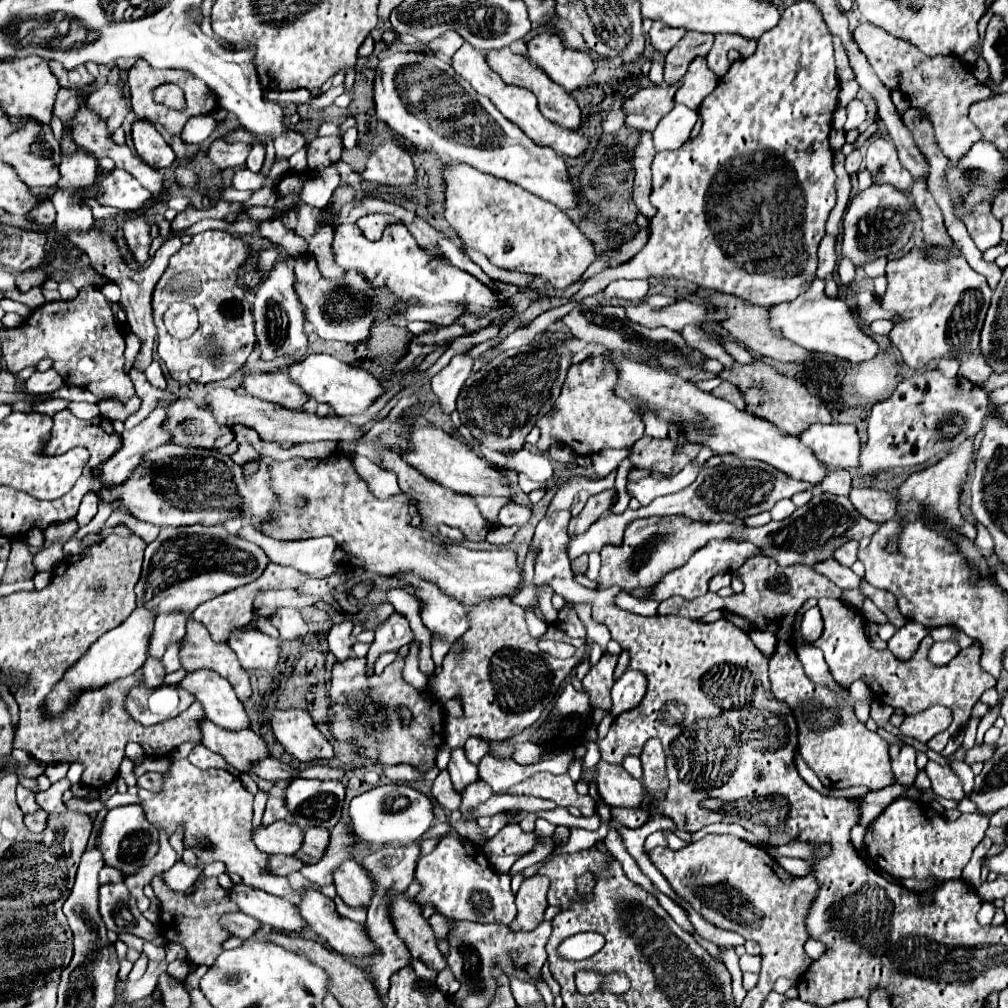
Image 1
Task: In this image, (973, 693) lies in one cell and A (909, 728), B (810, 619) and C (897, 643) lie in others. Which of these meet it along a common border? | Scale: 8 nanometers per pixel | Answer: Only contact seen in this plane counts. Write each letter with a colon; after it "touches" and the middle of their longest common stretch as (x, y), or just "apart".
A: touches (928, 708)
B: touches (823, 623)
C: touches (911, 656)

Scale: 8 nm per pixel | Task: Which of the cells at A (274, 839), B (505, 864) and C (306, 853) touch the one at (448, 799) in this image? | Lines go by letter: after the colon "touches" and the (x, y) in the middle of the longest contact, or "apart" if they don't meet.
A: apart
B: apart
C: apart

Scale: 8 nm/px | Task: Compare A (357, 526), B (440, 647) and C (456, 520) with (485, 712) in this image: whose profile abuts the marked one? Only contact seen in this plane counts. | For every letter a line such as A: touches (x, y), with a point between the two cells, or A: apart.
A: touches (489, 600)
B: touches (444, 658)
C: apart

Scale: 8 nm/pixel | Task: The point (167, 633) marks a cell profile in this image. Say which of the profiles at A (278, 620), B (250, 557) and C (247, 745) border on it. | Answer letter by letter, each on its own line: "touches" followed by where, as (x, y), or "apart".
A: apart
B: touches (175, 611)
C: apart

